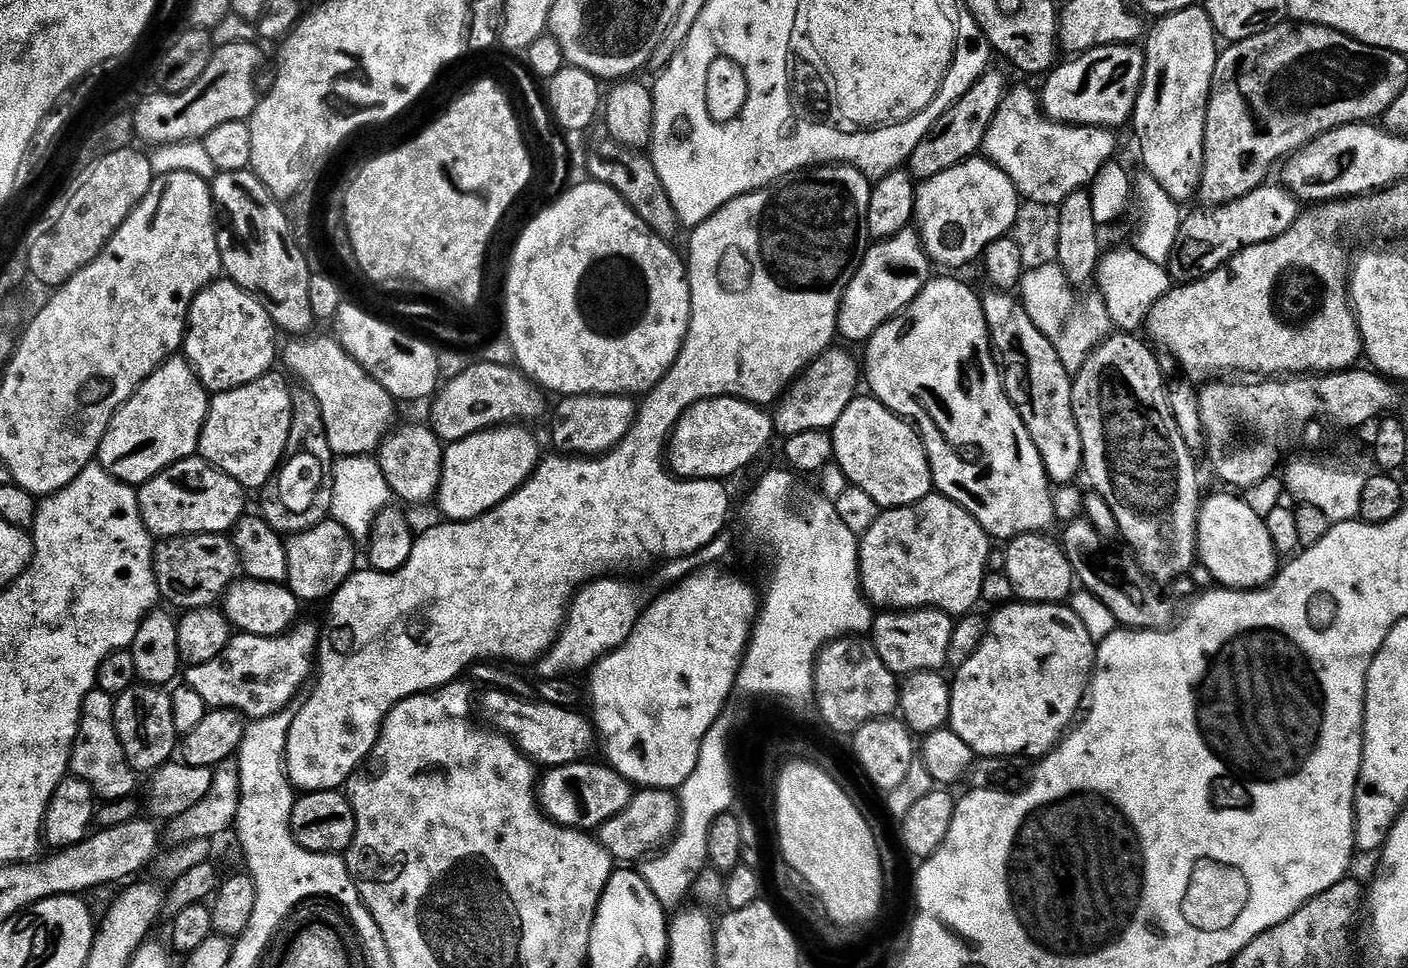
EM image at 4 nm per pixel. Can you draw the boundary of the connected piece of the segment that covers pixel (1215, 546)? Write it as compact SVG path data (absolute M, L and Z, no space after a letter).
M1220 492L1201 503L1196 517L1196 550L1199 563L1225 588L1263 588L1278 571L1278 553L1272 544L1265 517L1244 500Z

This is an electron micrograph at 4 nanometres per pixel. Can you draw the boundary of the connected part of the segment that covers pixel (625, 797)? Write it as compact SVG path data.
M579 760L564 766L551 767L538 784L538 802L549 819L566 826L585 826L599 829L606 821L626 808L634 792L609 765L590 764Z

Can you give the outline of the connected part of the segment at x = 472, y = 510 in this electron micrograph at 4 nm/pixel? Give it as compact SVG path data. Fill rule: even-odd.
M527 427L488 428L465 440L453 440L443 449L438 501L449 521L459 522L486 516L491 508L498 507L516 493L536 471L542 451L539 442L524 428Z

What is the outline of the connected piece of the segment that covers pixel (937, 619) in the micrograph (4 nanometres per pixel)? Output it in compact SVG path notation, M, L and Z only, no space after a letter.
M936 608L884 610L872 621L870 639L878 658L897 676L913 676L915 672L940 672L948 663L954 620Z

